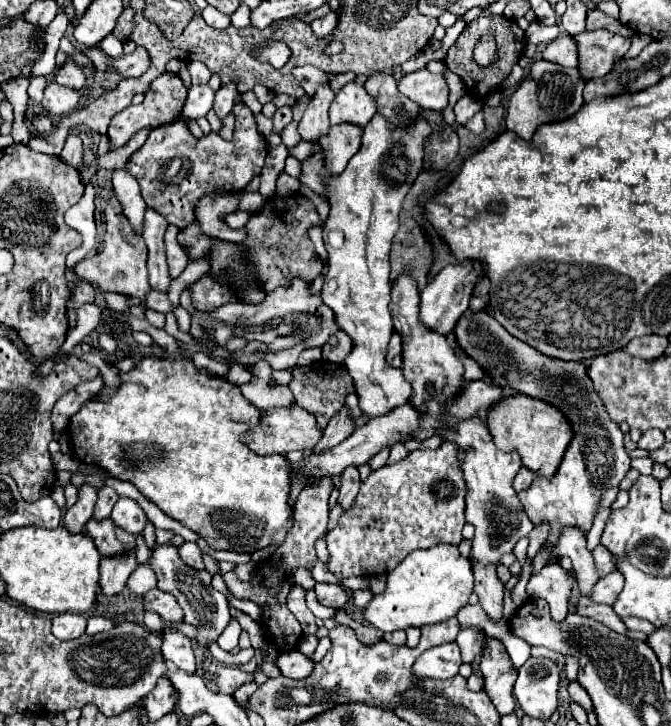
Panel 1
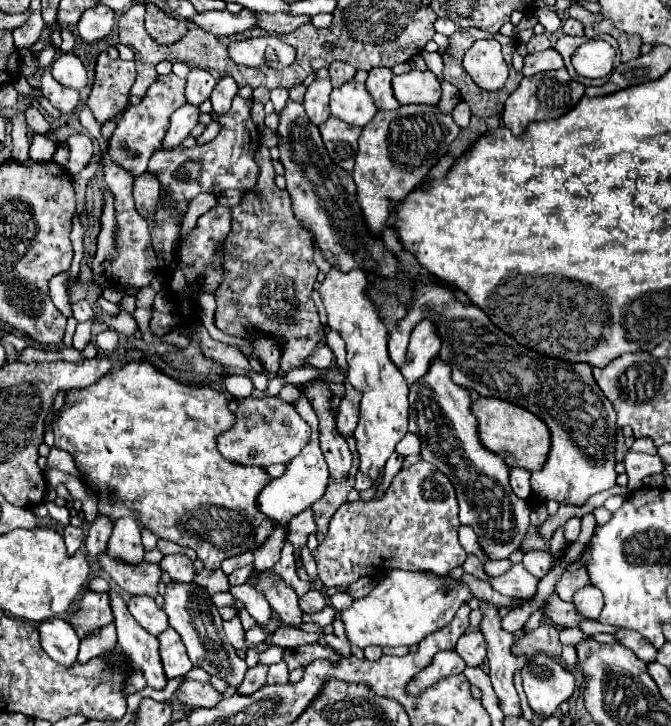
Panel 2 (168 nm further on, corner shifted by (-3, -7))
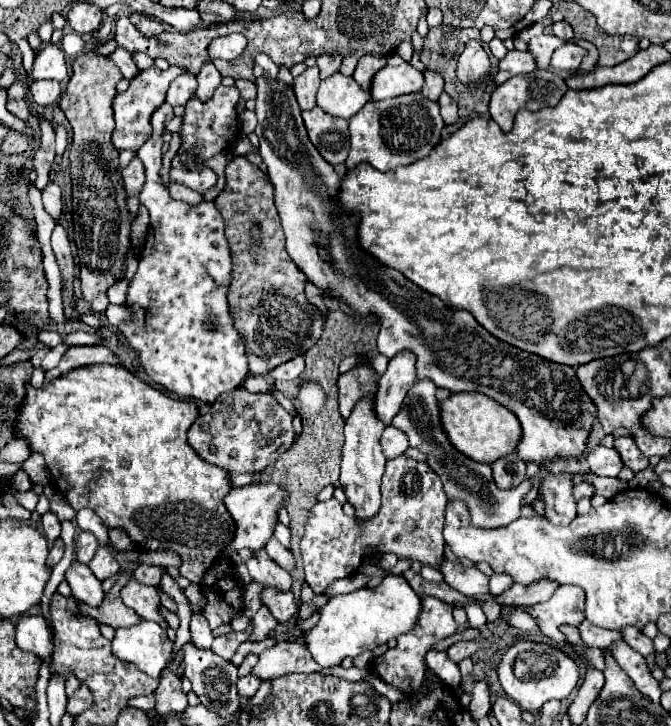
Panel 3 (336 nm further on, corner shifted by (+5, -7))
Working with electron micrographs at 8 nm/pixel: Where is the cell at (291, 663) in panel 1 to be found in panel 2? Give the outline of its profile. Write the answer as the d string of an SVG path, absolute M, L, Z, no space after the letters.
M284 662L270 666L268 684L288 684L288 680L290 680L290 672L288 672L288 666Z

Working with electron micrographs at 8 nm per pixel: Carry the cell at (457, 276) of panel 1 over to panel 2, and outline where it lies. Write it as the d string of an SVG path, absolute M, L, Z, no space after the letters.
M422 320L422 324L418 324L410 336L406 364L400 368L408 384L414 384L428 372L430 360L438 354L440 346L442 340L438 340L438 332L434 332L434 320Z

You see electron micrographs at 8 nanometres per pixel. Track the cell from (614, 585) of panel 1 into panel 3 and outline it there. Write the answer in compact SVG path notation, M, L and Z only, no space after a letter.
M558 586L548 602L528 606L530 614L544 636L552 636L560 624L580 624L585 619L585 592L578 586Z

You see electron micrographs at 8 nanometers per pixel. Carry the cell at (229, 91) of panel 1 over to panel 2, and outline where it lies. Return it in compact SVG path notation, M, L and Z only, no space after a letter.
M224 76L222 80L218 80L218 84L214 86L212 96L210 96L214 112L218 116L222 116L226 110L230 110L230 104L236 94L238 94L238 84L230 76Z

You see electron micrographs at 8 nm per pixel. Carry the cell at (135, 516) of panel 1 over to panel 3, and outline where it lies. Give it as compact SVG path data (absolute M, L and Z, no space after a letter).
M104 546L98 548L98 552L94 554L94 558L92 558L92 562L90 562L88 566L90 566L92 574L94 574L100 582L104 582L106 578L112 578L112 576L118 572L118 562L116 562L114 556L110 554L110 548L104 548Z

